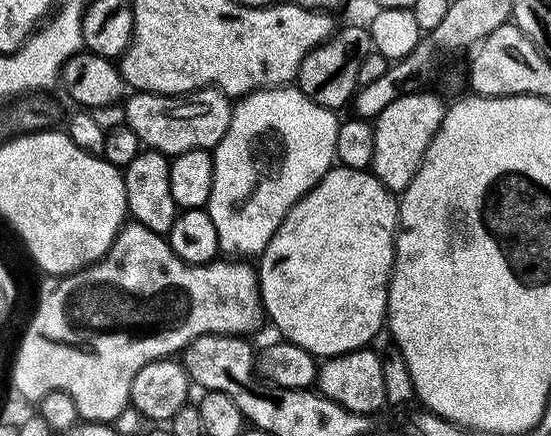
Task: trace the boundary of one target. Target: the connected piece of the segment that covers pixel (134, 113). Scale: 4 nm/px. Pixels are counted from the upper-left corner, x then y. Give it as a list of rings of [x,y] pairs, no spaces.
[[[206,88],[203,92],[193,92],[191,96],[155,96],[149,92],[137,92],[127,97],[122,111],[126,126],[138,134],[141,145],[153,152],[160,152],[169,158],[175,158],[191,152],[212,152],[226,138],[226,130],[230,130],[234,104],[224,93],[215,88]]]

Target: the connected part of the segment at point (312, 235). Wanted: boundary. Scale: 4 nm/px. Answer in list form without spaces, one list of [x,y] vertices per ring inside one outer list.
[[[337,166],[326,174],[326,178],[314,191],[306,194],[294,210],[282,222],[278,234],[274,234],[274,242],[266,246],[264,255],[258,260],[258,275],[262,285],[260,289],[260,303],[263,311],[272,319],[272,324],[281,332],[287,343],[301,347],[308,351],[315,358],[331,358],[350,355],[351,352],[367,349],[372,343],[371,340],[386,328],[388,318],[388,291],[392,285],[392,271],[396,265],[396,257],[393,255],[396,250],[396,234],[400,231],[400,202],[399,199],[371,171],[350,170],[343,166]]]

